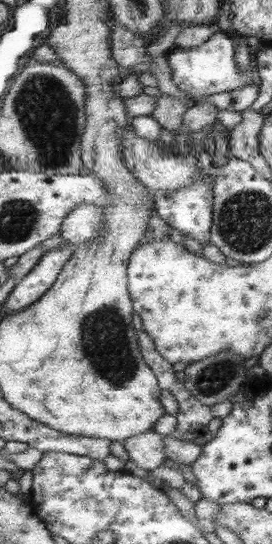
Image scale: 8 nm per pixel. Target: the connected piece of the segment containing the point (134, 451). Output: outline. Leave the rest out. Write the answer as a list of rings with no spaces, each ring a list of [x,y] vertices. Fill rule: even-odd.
[[[153,430],[125,440],[124,449],[137,466],[152,471],[152,469],[162,467],[168,458],[166,449],[164,449],[163,437]]]

